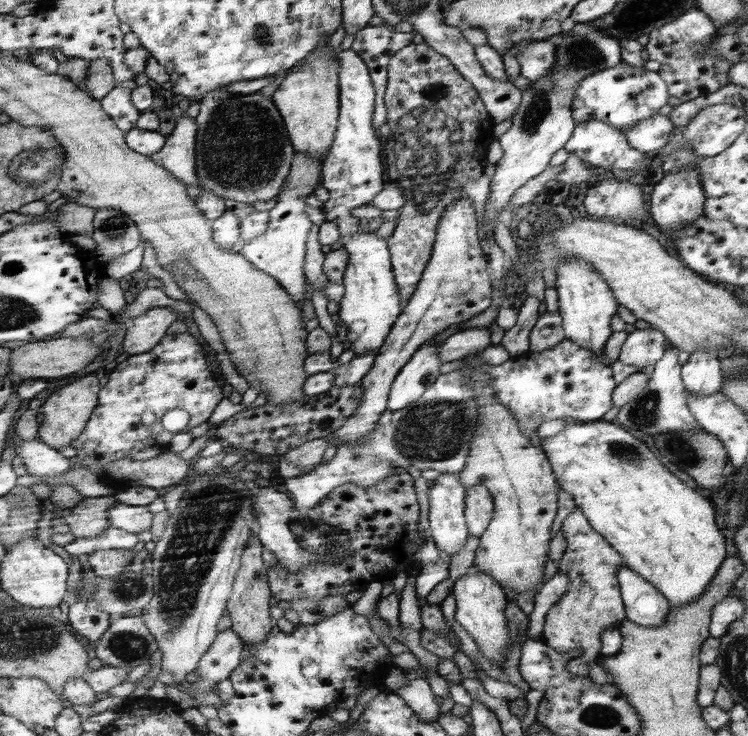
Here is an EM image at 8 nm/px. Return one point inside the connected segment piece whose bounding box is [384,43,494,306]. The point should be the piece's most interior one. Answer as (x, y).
(439, 125)

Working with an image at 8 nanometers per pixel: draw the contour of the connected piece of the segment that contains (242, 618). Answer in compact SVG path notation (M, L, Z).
M254 533L248 538L247 548L244 549L242 559L240 559L240 570L236 576L236 583L231 598L228 600L228 617L232 622L231 630L242 639L246 646L265 642L268 635L274 629L274 620L270 616L270 589L266 580L266 566L260 558L262 554L262 544Z

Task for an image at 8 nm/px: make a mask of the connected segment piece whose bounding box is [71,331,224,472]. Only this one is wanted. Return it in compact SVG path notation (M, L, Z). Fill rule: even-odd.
M188 331L180 334L166 333L166 336L163 336L154 348L144 354L130 355L107 375L109 377L108 382L99 392L99 406L93 411L93 415L83 432L71 444L77 450L76 455L73 456L77 464L81 464L93 472L99 472L109 462L115 462L128 456L134 456L137 460L150 460L163 454L168 449L170 439L174 435L173 432L168 432L161 425L161 416L164 416L165 412L174 409L188 412L191 416L188 423L189 431L194 426L206 422L212 416L218 402L224 398L222 388L212 378L212 372L208 368L208 360L204 356L204 348L198 344L198 339L194 338ZM149 411L155 414L156 420L148 427L141 423L140 416ZM88 440L96 440L98 447L95 450L86 451L84 443Z

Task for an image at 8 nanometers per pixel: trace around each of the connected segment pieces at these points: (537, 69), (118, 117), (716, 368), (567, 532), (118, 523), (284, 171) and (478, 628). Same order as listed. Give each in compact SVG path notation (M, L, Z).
M553 40L533 41L527 48L508 51L521 66L521 75L529 81L538 81L556 65L556 45Z
M117 86L100 100L104 110L115 120L118 127L123 129L125 134L137 127L137 120L142 113L134 106L131 92L130 88Z
M700 349L690 355L687 363L681 366L681 377L688 393L695 395L709 395L721 390L723 372L720 369L718 352L708 349Z
M578 507L566 516L561 533L568 546L557 570L561 570L569 578L569 587L546 614L541 640L560 654L579 648L581 653L570 660L568 670L575 675L589 676L588 663L598 664L602 656L600 648L603 647L604 629L617 627L627 617L618 577L619 568L625 563L623 556L604 540L600 532L592 528L587 516Z
M117 503L108 511L108 520L112 527L140 534L150 531L153 514L147 506L128 506L128 504Z
M226 88L207 92L201 100L201 109L195 118L198 127L195 173L199 183L216 196L251 205L256 200L276 198L285 179L290 175L291 161L295 155L295 148L292 148L291 140L288 138L282 114L273 101L259 92L241 95L231 93Z
M472 566L456 580L453 586L456 598L454 617L456 622L471 635L484 658L488 658L494 666L502 666L502 652L511 642L506 614L509 600L502 585L493 576L486 572L480 572L475 566Z

